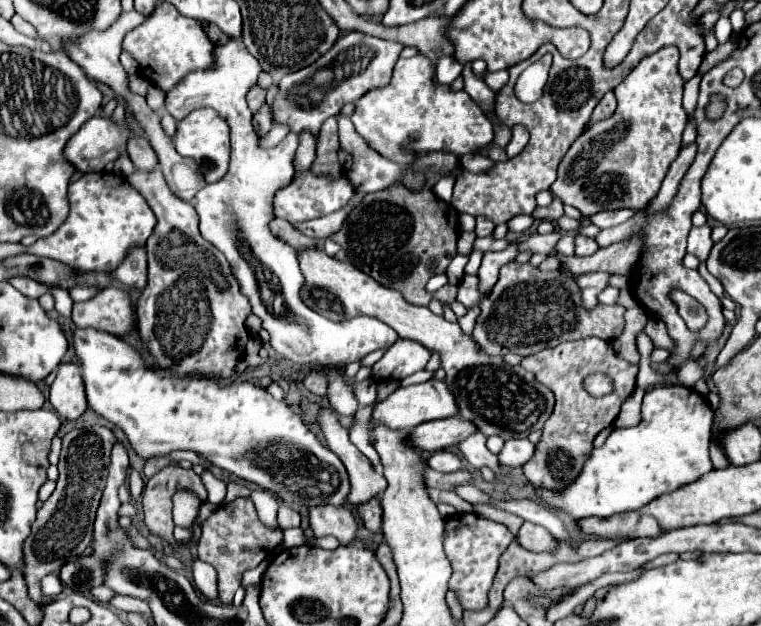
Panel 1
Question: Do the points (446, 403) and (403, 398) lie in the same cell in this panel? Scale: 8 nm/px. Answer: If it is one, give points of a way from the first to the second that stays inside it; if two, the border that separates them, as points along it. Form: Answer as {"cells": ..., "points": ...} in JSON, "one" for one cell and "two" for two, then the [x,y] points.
{"cells":"one","points":[[432,403]]}

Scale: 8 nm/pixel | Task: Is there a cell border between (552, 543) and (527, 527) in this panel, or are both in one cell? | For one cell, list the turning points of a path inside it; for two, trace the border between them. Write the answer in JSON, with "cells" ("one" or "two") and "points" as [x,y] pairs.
{"cells":"one","points":[[538,541]]}

